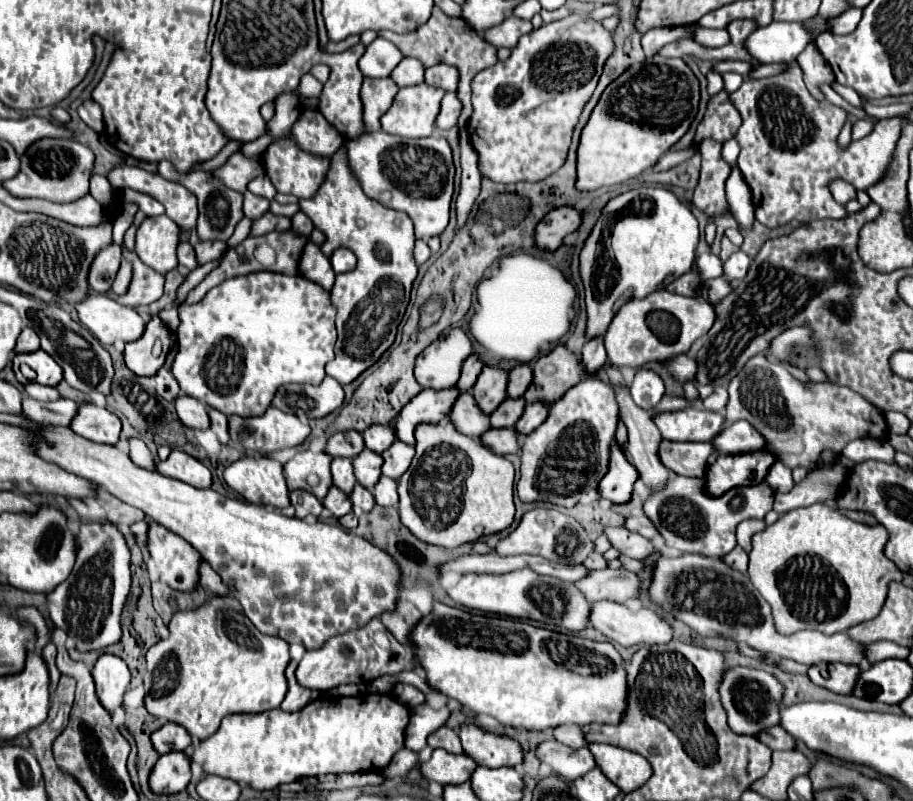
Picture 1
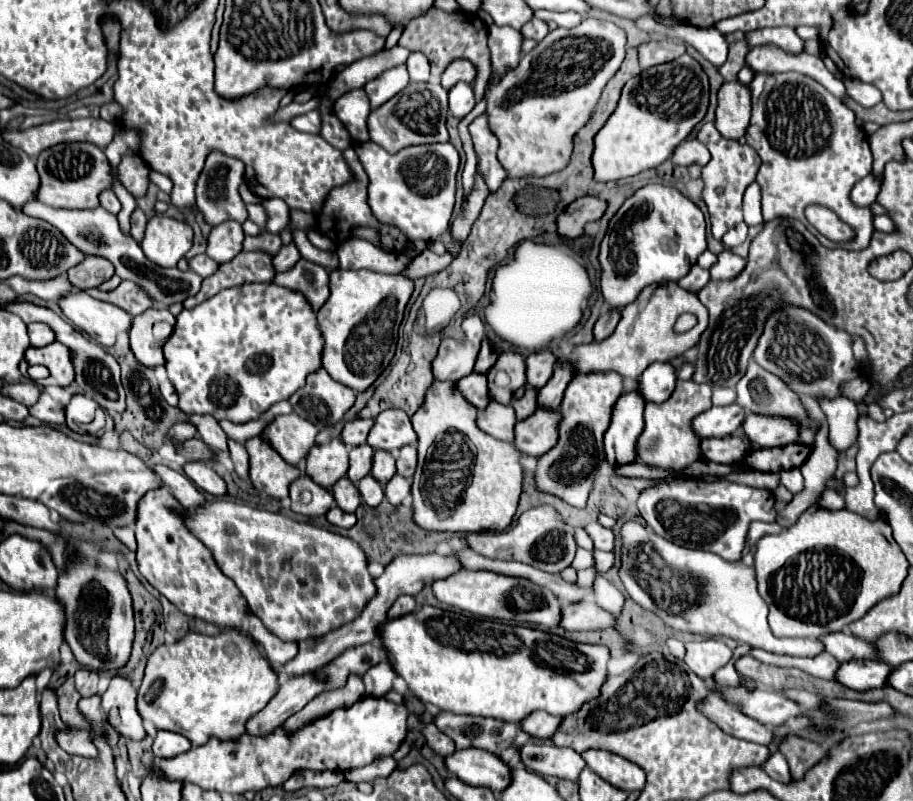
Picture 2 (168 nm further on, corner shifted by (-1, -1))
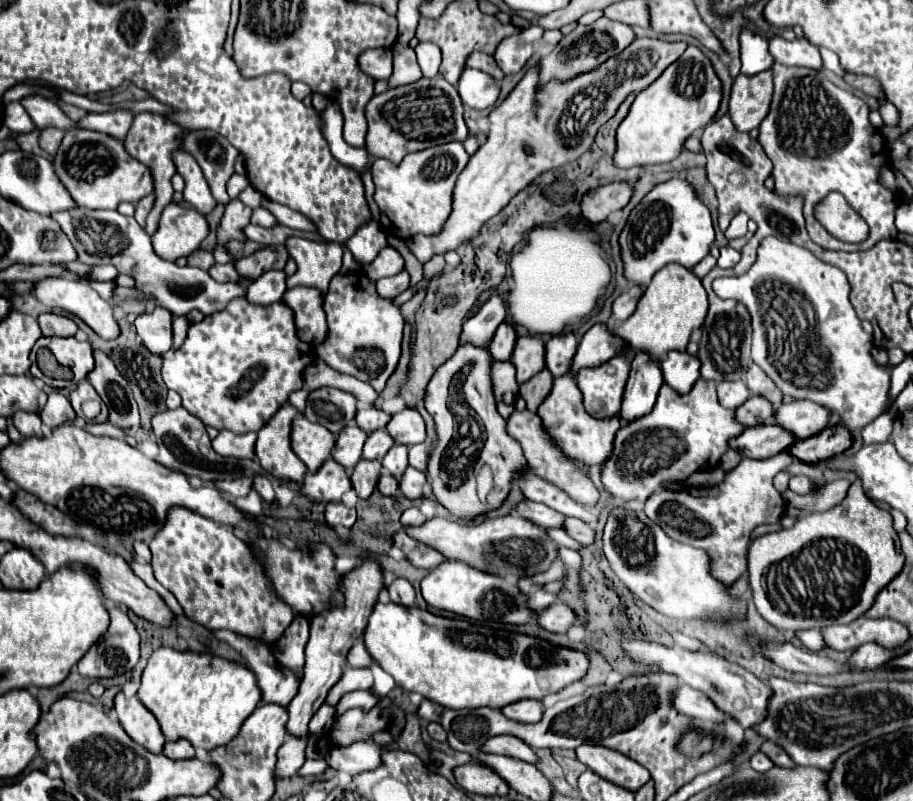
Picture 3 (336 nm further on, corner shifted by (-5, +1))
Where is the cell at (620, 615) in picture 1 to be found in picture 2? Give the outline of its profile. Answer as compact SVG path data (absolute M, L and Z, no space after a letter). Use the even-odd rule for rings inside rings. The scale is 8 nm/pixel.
M577 602L563 608L561 626L565 630L605 630L615 628L617 618L595 602Z

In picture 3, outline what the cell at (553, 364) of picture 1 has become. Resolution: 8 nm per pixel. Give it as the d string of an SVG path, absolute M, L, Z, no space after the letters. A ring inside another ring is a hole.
M667 264L653 276L633 316L615 326L615 334L631 344L631 350L625 352L625 356L631 356L635 350L645 348L653 358L661 358L661 354L669 350L683 352L693 328L699 328L705 316L707 292L701 284L701 278L697 278L689 268L681 268L681 264Z

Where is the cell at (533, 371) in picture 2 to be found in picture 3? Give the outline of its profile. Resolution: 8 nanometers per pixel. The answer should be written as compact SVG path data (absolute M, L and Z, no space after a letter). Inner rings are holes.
M573 332L557 334L545 344L545 348L547 348L545 364L547 364L547 368L551 370L551 374L555 378L569 372L571 360L577 352L577 346L579 346L579 338Z

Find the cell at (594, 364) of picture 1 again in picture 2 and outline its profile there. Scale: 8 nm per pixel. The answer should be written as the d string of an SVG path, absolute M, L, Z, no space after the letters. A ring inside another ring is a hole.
M609 310L607 314L599 316L599 320L595 322L595 328L593 328L593 338L595 340L609 338L613 334L617 322L619 322L619 310Z

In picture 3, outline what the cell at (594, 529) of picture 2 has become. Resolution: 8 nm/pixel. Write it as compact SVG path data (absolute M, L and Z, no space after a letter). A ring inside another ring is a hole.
M567 518L563 522L563 530L577 542L581 544L591 544L593 542L593 528L577 518Z

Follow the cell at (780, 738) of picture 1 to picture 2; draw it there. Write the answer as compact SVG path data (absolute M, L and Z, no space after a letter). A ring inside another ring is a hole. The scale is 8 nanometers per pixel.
M717 694L705 698L699 708L703 710L703 714L707 714L709 720L713 720L717 726L721 726L727 734L735 738L749 740L755 744L765 744L765 746L773 742L773 732L767 726L755 722L753 718L747 718L747 714L735 710L731 704L723 702L723 698L719 698Z

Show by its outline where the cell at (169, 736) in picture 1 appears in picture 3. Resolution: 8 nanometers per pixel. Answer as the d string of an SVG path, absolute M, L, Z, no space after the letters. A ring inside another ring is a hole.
M177 740L177 742L167 742L163 754L171 760L189 760L195 758L195 748L187 740Z

